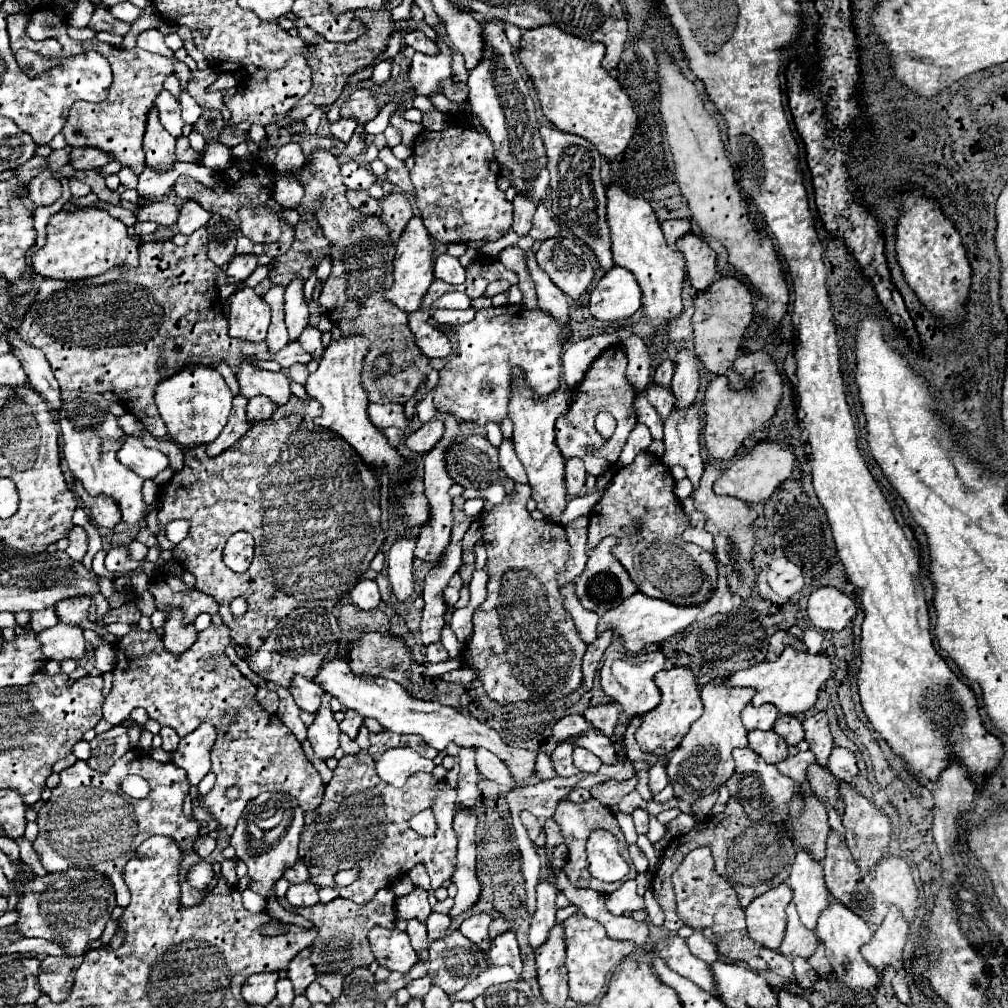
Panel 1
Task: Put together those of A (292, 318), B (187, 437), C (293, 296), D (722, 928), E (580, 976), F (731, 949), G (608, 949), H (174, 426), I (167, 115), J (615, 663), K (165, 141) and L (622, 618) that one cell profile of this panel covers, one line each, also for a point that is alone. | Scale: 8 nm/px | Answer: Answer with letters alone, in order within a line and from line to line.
A C
B H
D F
E G
I
J
K
L

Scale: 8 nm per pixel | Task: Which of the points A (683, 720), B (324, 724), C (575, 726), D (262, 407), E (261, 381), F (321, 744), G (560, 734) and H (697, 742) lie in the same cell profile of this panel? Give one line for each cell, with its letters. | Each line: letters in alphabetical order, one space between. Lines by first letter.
A
B F
C G
D
E
H

